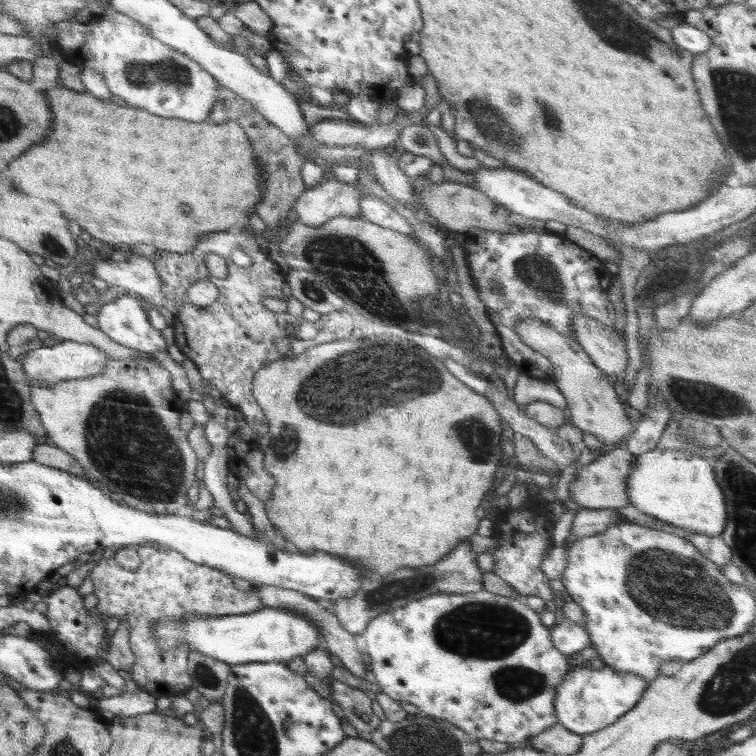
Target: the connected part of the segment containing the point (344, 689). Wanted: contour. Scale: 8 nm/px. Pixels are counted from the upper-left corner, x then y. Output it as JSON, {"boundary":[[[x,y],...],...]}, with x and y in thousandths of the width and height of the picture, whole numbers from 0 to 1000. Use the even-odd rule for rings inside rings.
{"boundary":[[[437,898],[437,909],[439,909],[438,926],[451,934],[463,948],[464,958],[476,968],[489,971],[503,960],[504,952],[492,942],[492,926],[481,914],[440,898]],[[479,944],[487,944],[488,955],[480,955]]]}

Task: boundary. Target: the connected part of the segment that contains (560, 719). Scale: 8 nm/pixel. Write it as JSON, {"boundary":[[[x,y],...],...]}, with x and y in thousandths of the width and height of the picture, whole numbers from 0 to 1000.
{"boundary":[[[772,880],[759,881],[735,910],[733,939],[737,955],[749,966],[766,972],[791,968],[841,934],[841,929],[852,921],[857,905],[852,896],[841,890],[820,889],[810,882],[800,881],[788,886]]]}

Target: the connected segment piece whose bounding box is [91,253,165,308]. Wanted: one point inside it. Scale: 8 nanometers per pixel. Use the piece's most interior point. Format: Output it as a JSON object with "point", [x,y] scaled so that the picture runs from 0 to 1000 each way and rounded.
{"point":[181,364]}

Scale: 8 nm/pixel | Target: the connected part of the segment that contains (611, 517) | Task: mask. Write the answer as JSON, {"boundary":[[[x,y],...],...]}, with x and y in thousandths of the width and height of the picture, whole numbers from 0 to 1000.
{"boundary":[[[762,673],[761,684],[754,697],[754,706],[767,710],[786,709],[799,704],[810,693],[831,689],[815,673]]]}

